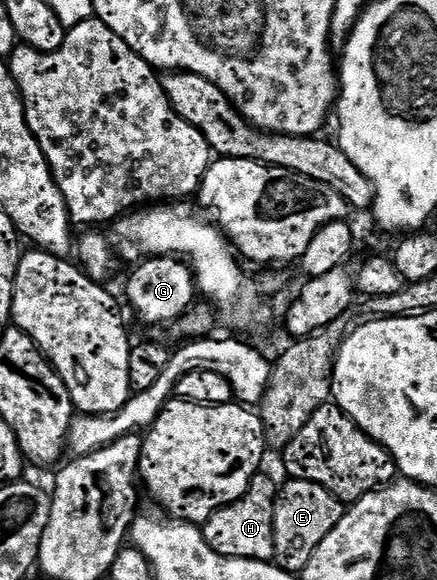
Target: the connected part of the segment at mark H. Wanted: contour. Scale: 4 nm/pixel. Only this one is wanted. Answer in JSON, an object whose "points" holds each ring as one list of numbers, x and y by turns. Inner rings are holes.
{"points":[[263,471,256,473,245,495,241,495,241,499,216,511,201,527,205,543,209,543,209,547,213,547,217,555,250,561,274,562,273,511,275,510,277,481,266,477,265,473]]}

